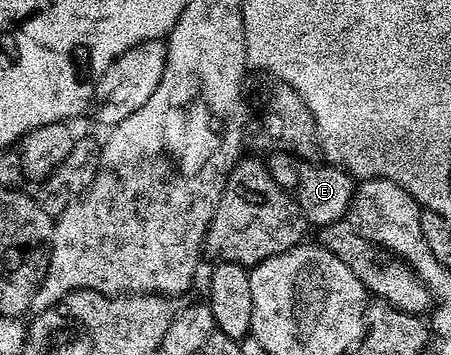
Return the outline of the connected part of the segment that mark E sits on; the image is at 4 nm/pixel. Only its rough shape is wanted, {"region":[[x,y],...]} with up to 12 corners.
{"region":[[272,150],[273,181],[312,228],[348,218],[356,180]]}

